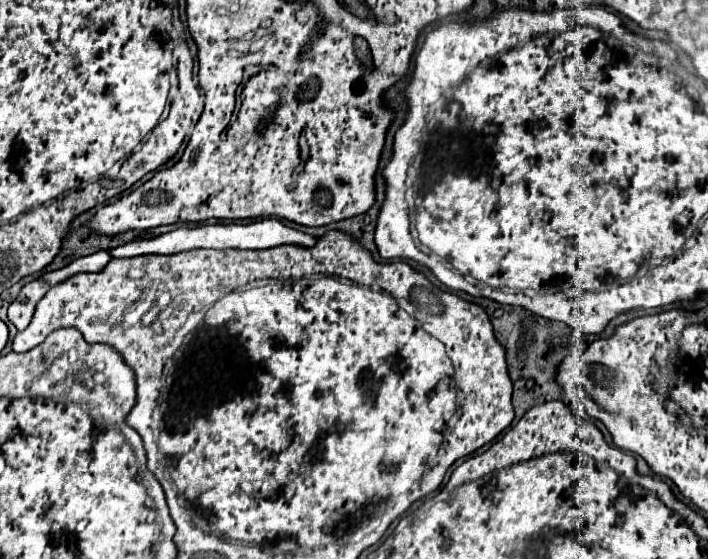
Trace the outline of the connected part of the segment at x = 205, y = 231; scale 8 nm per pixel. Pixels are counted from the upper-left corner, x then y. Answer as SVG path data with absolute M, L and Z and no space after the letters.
M260 219L260 221L252 221L252 223L216 223L216 225L196 225L196 227L180 227L174 229L170 233L152 237L152 239L136 239L124 245L118 245L114 249L108 249L110 257L116 259L124 259L124 257L138 257L138 255L172 255L172 253L180 253L180 251L190 251L190 249L198 249L198 247L206 247L206 249L266 249L266 247L278 247L278 245L300 245L300 247L314 247L316 245L316 237L296 231L292 227L286 227L282 221L278 219Z

